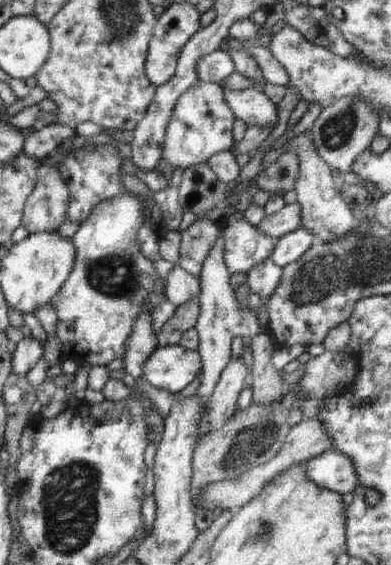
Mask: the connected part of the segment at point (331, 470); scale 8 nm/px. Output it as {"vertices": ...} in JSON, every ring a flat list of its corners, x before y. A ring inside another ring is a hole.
{"vertices":[[330,449,305,461,305,476,318,488,340,495,352,493,358,485,351,459]]}

